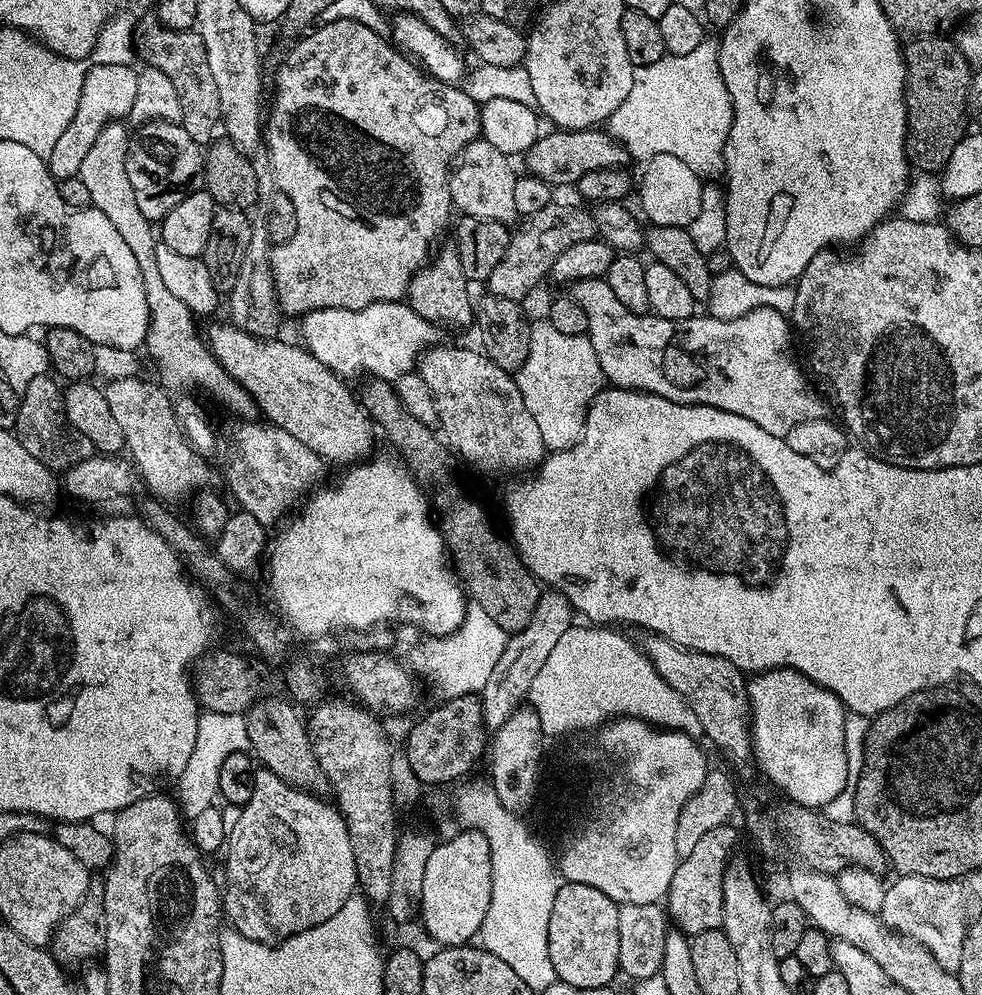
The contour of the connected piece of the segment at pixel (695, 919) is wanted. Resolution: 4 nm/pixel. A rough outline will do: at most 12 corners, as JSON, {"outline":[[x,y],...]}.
{"outline":[[732,826],[709,830],[677,863],[666,911],[687,937],[724,923]]}

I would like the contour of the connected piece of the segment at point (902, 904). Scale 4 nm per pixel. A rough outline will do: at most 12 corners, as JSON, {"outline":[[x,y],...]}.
{"outline":[[895,877],[879,917],[958,970],[966,931],[955,883]]}

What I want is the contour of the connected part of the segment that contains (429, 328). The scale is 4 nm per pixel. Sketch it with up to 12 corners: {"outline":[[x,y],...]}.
{"outline":[[398,300],[323,308],[303,347],[341,378],[391,381],[441,329]]}

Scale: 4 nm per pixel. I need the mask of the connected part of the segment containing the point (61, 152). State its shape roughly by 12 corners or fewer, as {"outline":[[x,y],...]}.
{"outline":[[93,63],[74,118],[46,158],[57,181],[79,175],[107,124],[133,108],[139,73]]}

